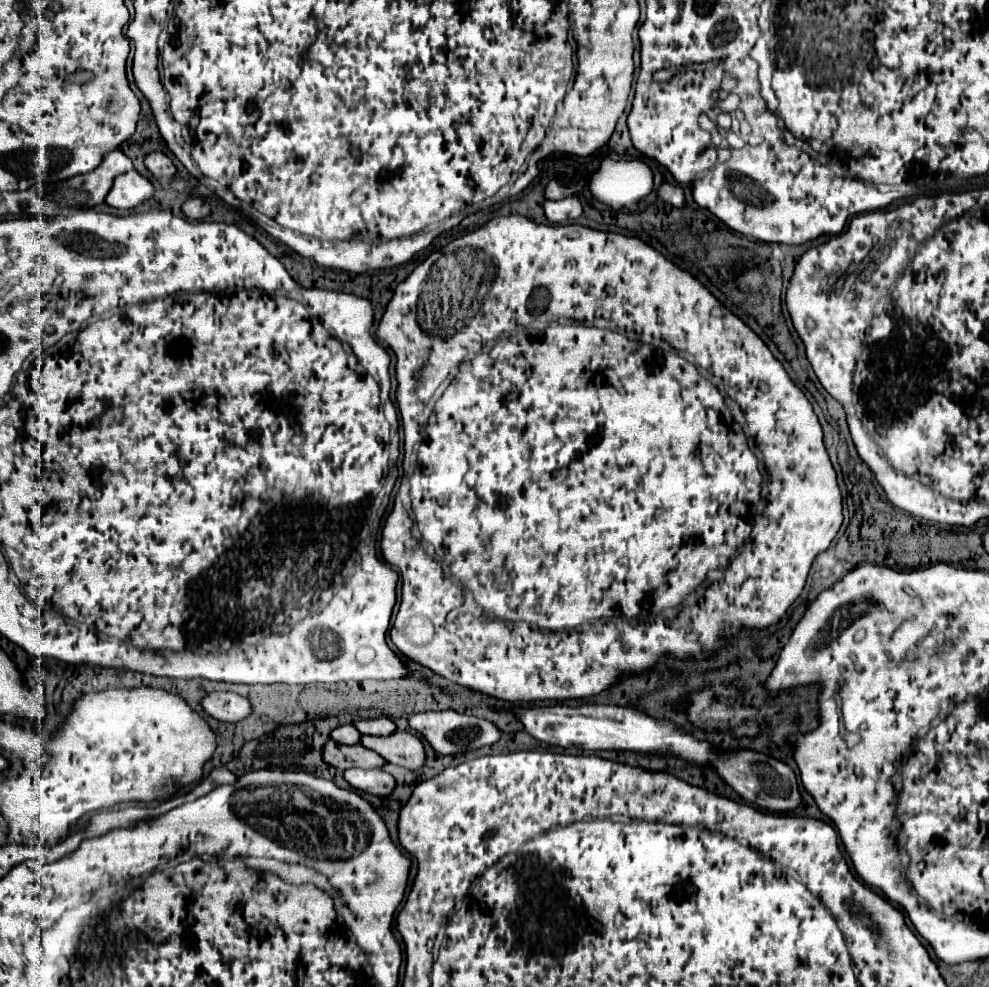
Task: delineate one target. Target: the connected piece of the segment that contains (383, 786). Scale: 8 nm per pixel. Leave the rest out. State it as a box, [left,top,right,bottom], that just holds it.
[344,768,396,798]

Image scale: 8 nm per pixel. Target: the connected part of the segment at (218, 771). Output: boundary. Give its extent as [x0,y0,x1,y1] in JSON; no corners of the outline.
[210,768,238,784]

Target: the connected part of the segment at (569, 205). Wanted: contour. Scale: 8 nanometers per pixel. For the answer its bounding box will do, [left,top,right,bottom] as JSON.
[544,196,582,224]

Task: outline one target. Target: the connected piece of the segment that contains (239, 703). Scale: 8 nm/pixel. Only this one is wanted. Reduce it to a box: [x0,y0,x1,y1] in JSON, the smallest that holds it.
[202,692,252,722]

